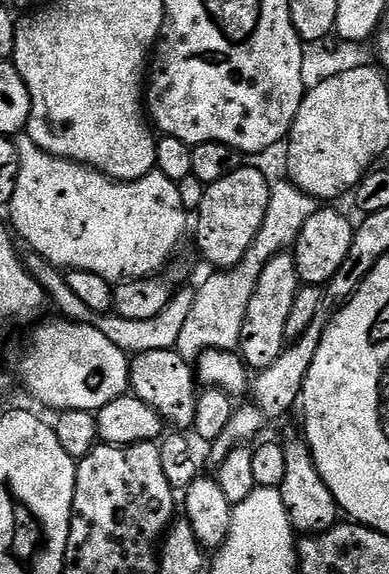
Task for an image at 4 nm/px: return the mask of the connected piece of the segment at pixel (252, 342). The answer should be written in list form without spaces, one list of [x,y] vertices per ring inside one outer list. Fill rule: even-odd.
[[[282,253],[271,257],[259,276],[255,293],[248,302],[247,315],[243,319],[239,354],[250,372],[258,373],[266,370],[284,353],[287,340],[287,317],[291,317],[291,305],[295,305],[297,292],[303,284],[297,272],[297,262],[292,254]]]

